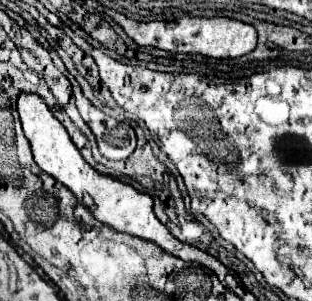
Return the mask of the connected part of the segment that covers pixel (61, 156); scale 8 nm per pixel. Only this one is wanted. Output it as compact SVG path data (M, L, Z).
M20 93L18 95L18 101L16 101L16 107L18 107L18 115L20 115L20 123L22 123L22 129L24 129L24 135L26 139L30 141L32 145L32 153L34 153L34 161L38 163L38 167L42 171L46 171L48 175L52 175L56 181L60 181L64 187L68 187L76 199L82 203L82 197L84 195L90 195L92 199L92 205L88 207L94 217L106 225L110 225L112 229L116 231L122 231L122 233L128 233L128 235L136 235L140 239L146 239L146 241L152 241L156 245L160 245L164 251L168 251L170 255L176 255L184 261L192 261L192 263L200 263L208 269L212 269L218 279L226 285L226 275L230 273L230 269L226 269L216 257L208 255L206 251L198 249L198 247L192 247L188 243L182 243L178 241L168 229L166 225L162 225L158 221L158 217L154 215L152 211L152 197L146 195L146 193L140 193L136 191L132 185L128 183L122 183L110 175L102 175L98 173L96 169L92 169L80 155L80 151L76 149L76 145L72 143L72 139L68 137L66 129L62 127L62 123L52 115L52 111L48 109L48 105L44 103L44 99L40 95L34 95L34 93Z

